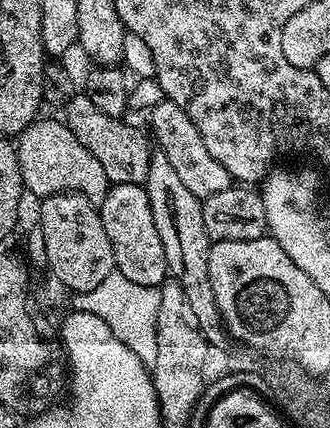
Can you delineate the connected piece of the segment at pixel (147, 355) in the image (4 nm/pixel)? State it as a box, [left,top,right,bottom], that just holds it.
[76,270,160,362]

